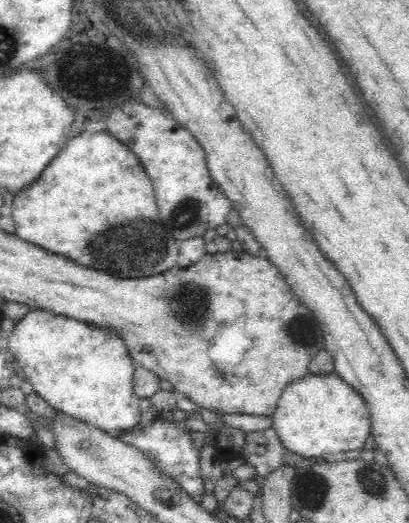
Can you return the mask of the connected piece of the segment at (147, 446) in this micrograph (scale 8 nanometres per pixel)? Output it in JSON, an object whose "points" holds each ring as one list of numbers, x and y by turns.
{"points":[[157,414,143,415,138,425,127,431,117,433,116,436,124,440,124,443,138,449,143,456,146,456,152,462,152,466,158,474,164,475,165,478,172,480,172,483,178,484,182,491,190,496,192,502,200,505,204,495,207,494,201,476,201,455,196,450,184,423,182,421,180,423,177,425,175,421,165,420]]}

